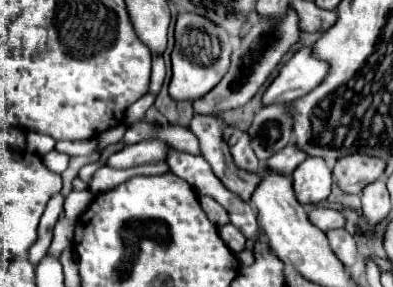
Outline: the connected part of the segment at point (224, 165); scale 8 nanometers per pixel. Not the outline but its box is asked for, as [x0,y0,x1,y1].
[189,115,259,201]

